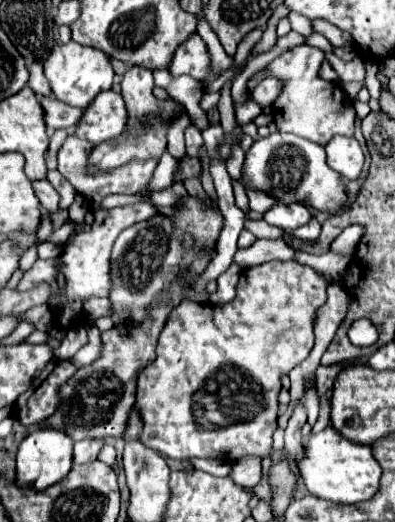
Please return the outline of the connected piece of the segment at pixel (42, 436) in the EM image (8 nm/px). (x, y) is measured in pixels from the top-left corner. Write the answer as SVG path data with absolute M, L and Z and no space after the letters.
M40 429L30 433L18 447L16 455L16 479L18 487L30 487L34 491L44 491L46 487L64 479L64 475L72 469L72 445L74 441L62 431Z

